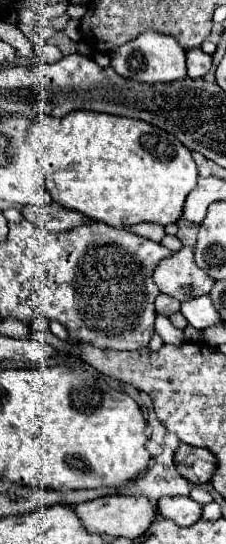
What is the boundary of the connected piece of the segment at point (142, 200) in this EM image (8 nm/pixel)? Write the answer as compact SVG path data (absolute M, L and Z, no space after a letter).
M72 111L62 119L42 115L32 121L28 143L34 147L52 199L110 227L176 223L188 193L198 183L190 149L174 135L138 119L94 111Z

